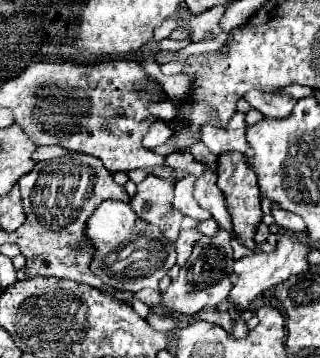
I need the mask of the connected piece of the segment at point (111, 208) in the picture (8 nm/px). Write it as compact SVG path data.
M104 200L88 218L84 234L94 246L90 270L106 280L108 286L114 286L118 290L158 290L158 282L176 264L174 244L168 242L158 228L140 220L134 210L124 202Z

